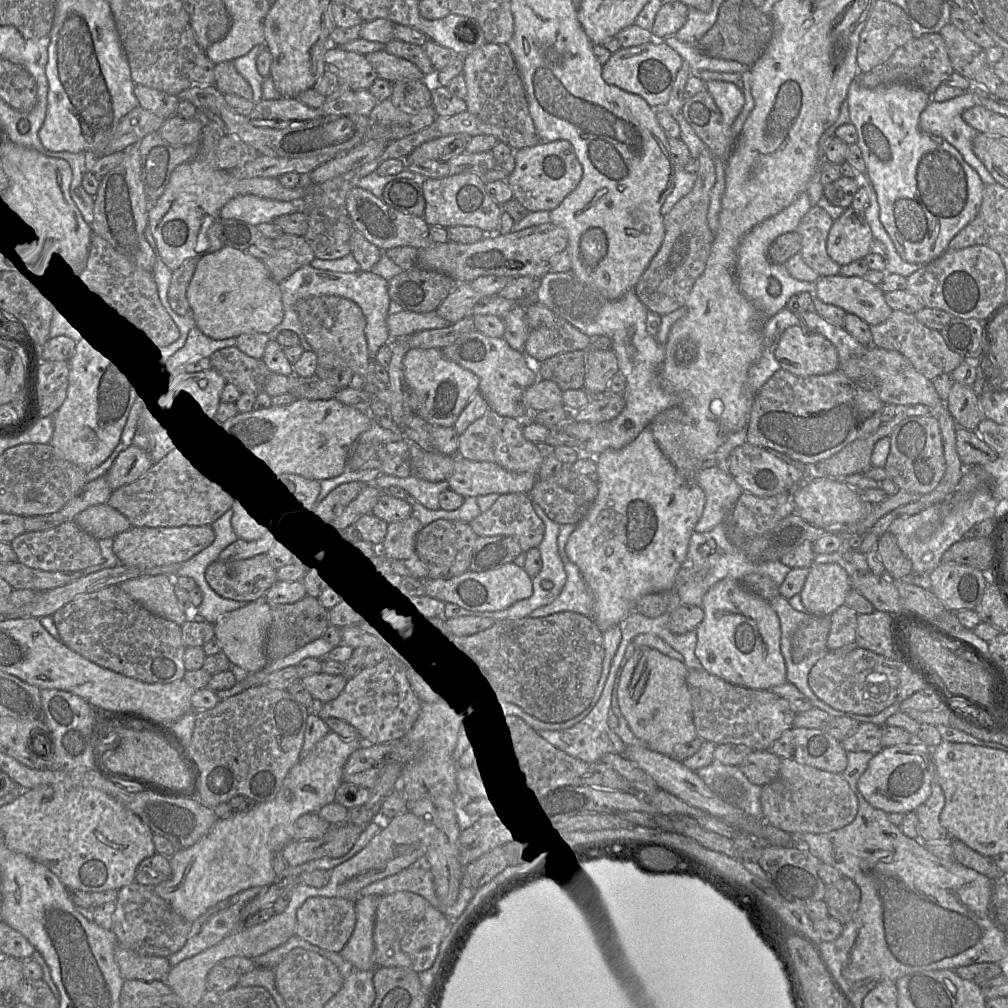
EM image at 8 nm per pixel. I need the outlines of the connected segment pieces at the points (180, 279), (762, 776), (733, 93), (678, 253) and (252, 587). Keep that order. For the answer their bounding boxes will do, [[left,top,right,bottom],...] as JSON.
[[167,258,199,315],[739,750,781,787],[705,80,744,126],[634,149,716,316],[206,553,277,601]]

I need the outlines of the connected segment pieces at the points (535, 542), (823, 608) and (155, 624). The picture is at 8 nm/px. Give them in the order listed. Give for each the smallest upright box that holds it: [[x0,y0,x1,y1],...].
[[469,493,544,551],[799,563,850,616],[52,585,187,684]]

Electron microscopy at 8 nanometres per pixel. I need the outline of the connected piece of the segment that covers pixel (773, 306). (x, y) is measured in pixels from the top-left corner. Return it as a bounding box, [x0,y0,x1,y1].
[737,192,816,320]

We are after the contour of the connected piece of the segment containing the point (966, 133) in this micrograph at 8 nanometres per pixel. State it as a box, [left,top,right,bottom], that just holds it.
[919,89,997,185]

